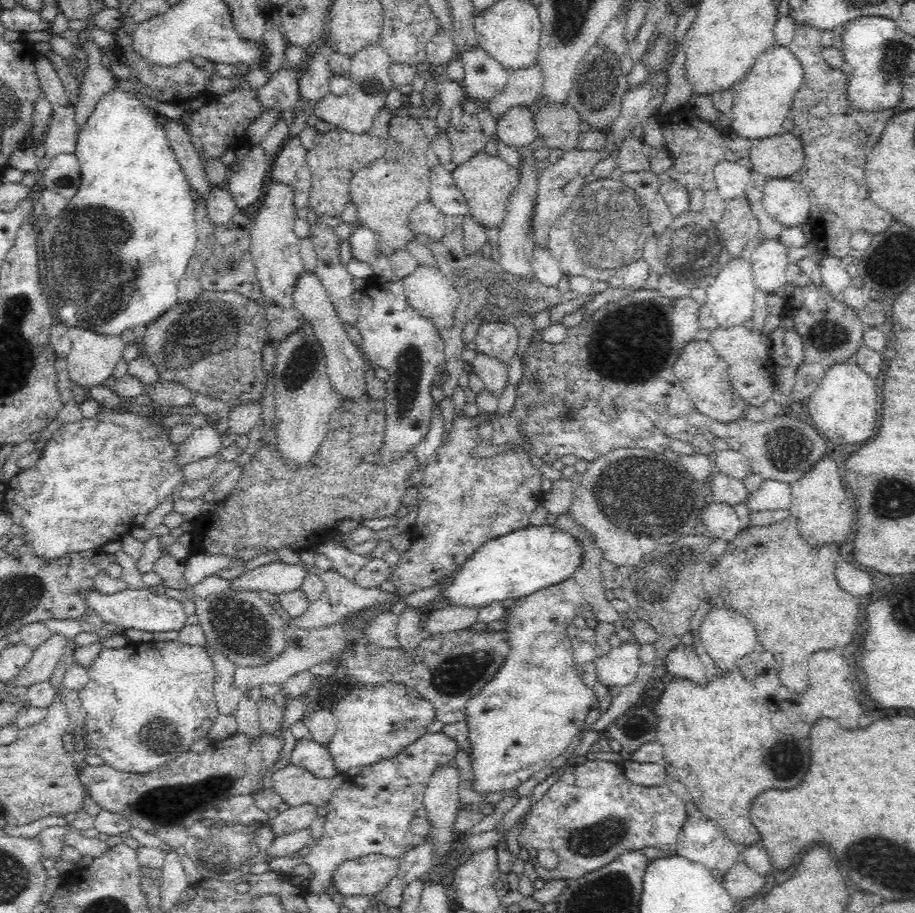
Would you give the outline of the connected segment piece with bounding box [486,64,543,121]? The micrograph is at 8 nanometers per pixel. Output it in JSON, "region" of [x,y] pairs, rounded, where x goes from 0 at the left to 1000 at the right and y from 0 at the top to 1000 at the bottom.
{"region":[[[584,70],[575,76],[560,78],[548,101],[531,112],[536,127],[543,133],[557,118],[579,117],[587,110],[592,95],[593,82],[590,71]]]}

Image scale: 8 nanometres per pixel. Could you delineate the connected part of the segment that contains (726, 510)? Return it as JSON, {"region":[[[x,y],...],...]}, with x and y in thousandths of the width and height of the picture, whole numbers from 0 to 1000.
{"region":[[[777,550],[767,556],[765,565],[765,578],[770,583],[776,584],[778,590],[789,590],[793,593],[802,591],[802,589],[804,589],[807,584],[809,584],[811,581],[809,579],[809,567],[807,564],[804,564],[802,555],[789,550]]]}

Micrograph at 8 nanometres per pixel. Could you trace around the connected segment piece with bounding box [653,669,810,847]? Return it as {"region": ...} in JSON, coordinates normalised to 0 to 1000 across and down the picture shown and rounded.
{"region":[[[805,733],[785,738],[772,749],[734,743],[726,750],[723,763],[714,779],[719,785],[717,813],[726,819],[723,836],[730,851],[743,855],[752,864],[762,890],[769,897],[783,900],[804,927],[827,924],[832,921],[831,912],[819,896],[822,876],[835,865],[863,865],[879,854],[881,843],[885,841],[883,813],[879,808],[866,811],[870,815],[868,817],[866,813],[857,811],[856,803],[844,793],[838,773],[827,766],[824,749],[816,746]]]}

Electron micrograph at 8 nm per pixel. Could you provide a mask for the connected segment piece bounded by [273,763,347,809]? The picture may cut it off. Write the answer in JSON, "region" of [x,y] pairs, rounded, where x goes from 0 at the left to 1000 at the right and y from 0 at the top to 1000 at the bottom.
{"region":[[[315,837],[298,849],[298,865],[308,872],[317,884],[343,881],[345,886],[356,883],[365,872],[365,865],[376,859],[379,850],[369,848],[364,852],[345,852],[343,848]]]}

